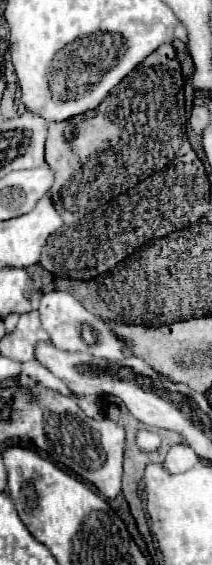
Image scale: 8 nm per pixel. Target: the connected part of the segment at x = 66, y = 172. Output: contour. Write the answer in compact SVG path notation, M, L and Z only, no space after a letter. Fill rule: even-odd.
M172 42L152 52L134 72L130 72L98 106L98 110L70 118L66 122L52 122L46 138L46 162L56 170L56 182L50 188L56 208L66 226L82 218L86 212L96 210L110 198L136 186L152 172L164 168L176 156L190 152L186 138L186 110L184 110L184 80L182 66L176 58Z

